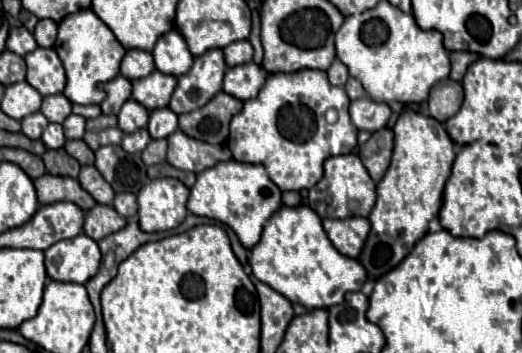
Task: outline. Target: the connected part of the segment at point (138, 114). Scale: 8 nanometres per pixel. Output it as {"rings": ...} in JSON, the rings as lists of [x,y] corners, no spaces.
{"rings":[[[129,99],[119,111],[119,129],[123,133],[133,133],[139,127],[147,127],[147,119],[149,111],[135,99]]]}

